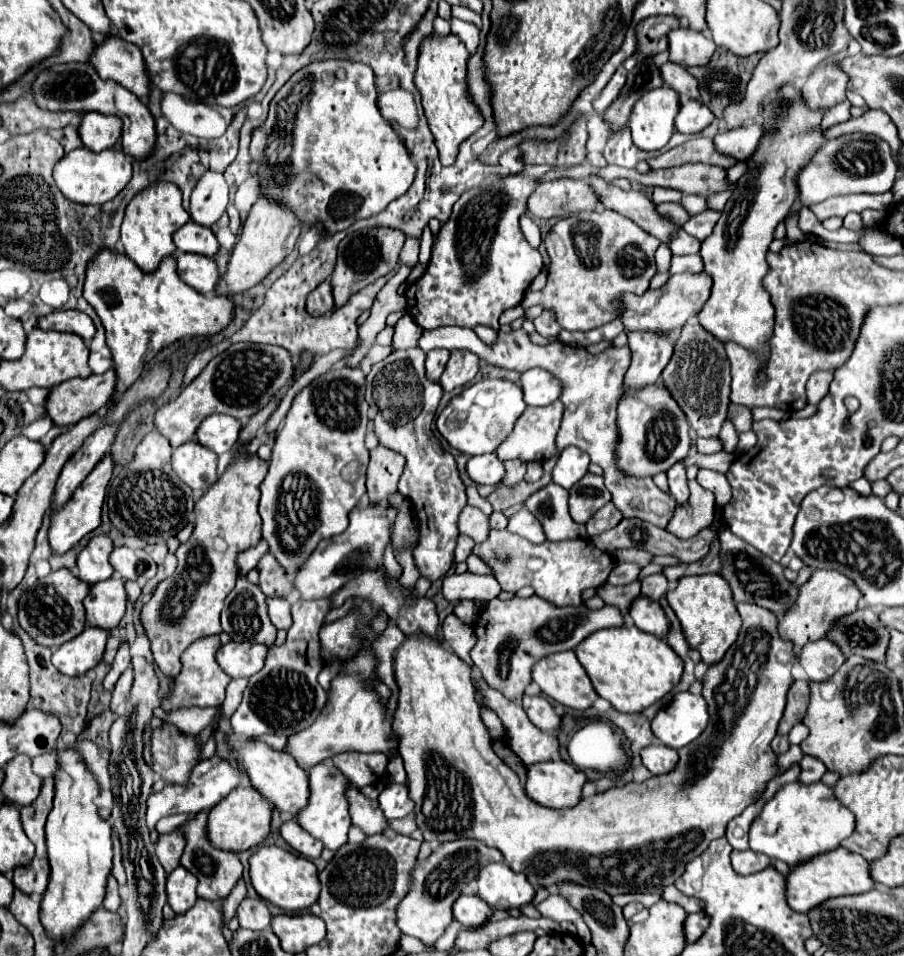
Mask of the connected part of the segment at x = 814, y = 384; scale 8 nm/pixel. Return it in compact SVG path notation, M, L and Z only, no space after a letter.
M825 370L813 372L813 376L807 382L807 402L817 406L825 398L831 380L833 380L833 372L825 372Z

